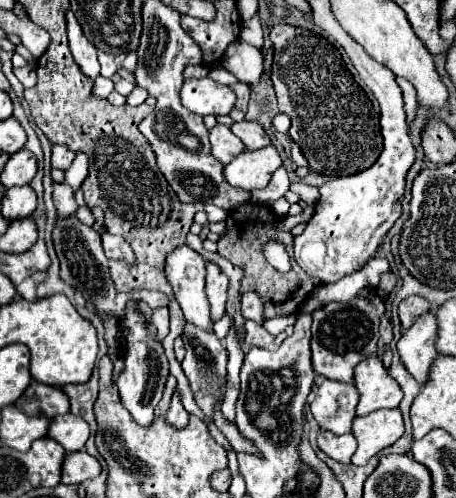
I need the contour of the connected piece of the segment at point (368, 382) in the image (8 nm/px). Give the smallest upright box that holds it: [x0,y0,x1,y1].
[353,357,403,415]

